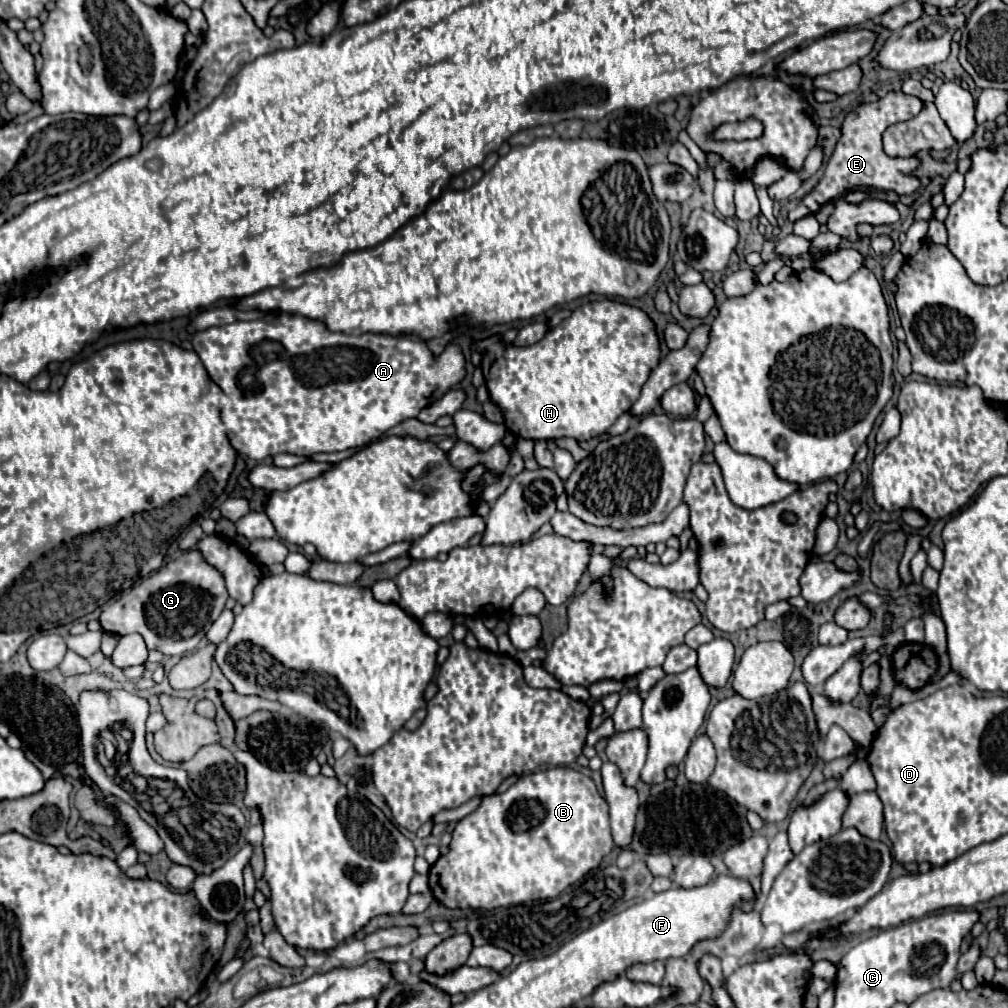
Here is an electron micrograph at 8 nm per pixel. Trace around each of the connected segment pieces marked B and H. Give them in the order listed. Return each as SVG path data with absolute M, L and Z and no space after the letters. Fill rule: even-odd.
M551 767L521 777L501 795L483 797L479 809L457 823L449 847L449 853L439 857L429 873L429 887L445 907L495 909L555 899L595 869L613 849L609 809L591 777L569 767Z
M603 299L603 301L591 301L591 303L585 303L585 305L579 305L571 311L571 315L567 319L563 319L557 327L555 327L555 335L553 333L547 333L539 343L535 345L529 345L529 347L513 347L513 345L503 345L499 343L499 337L491 337L491 339L485 339L485 341L477 341L473 345L475 349L479 351L485 351L483 355L483 373L485 373L485 383L487 383L487 389L491 393L491 399L499 405L499 409L503 411L503 417L507 421L507 429L515 435L515 437L521 437L521 439L533 439L533 441L547 441L547 439L559 439L559 437L573 437L577 441L589 441L589 439L595 439L599 435L603 435L637 399L639 399L639 393L641 393L641 387L643 383L647 381L649 373L653 367L657 367L659 363L659 357L661 357L661 349L659 349L659 337L657 337L657 331L655 331L655 323L651 321L651 317L639 309L639 307L631 307L631 305L625 305L625 303L619 303L619 301L611 301L611 299Z

